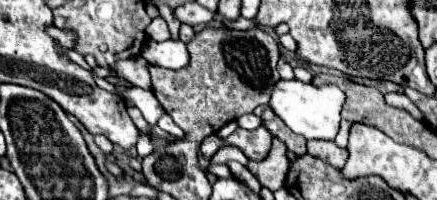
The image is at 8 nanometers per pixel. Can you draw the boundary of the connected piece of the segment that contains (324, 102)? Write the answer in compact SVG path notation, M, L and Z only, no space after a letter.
M297 79L291 81L279 81L271 93L269 101L271 109L279 119L285 121L285 125L305 139L325 139L333 141L339 131L341 121L341 105L343 105L343 91L335 89L335 85L323 85L315 87L311 83L301 83Z

